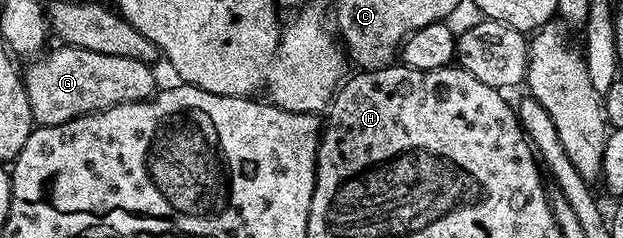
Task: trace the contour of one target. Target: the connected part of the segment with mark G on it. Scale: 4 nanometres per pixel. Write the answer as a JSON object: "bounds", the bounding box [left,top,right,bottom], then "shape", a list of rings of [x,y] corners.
{"bounds":[22,45,158,126],"shape":[[[57,45],[57,50],[49,49],[33,57],[28,67],[22,70],[26,96],[29,97],[32,121],[36,126],[62,124],[71,118],[83,114],[93,114],[96,110],[105,110],[127,102],[146,102],[158,89],[153,67],[142,60],[130,60],[126,56],[106,56],[102,52],[90,52],[77,46]]]}

